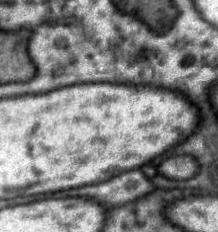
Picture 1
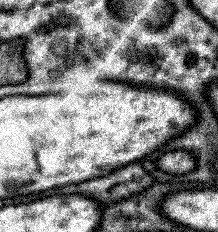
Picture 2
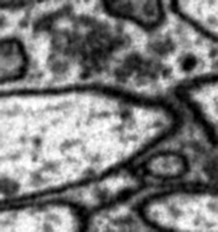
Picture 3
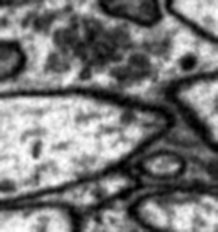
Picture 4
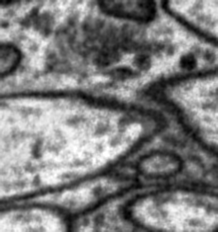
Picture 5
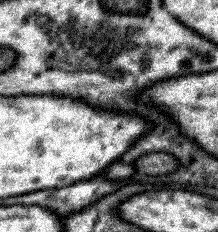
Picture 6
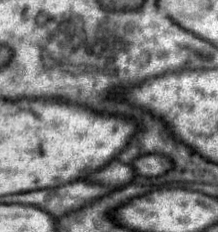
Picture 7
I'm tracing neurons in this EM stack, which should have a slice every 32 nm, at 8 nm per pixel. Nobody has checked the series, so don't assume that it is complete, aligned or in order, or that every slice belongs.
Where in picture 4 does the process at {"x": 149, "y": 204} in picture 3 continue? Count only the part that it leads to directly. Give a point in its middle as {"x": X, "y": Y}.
{"x": 182, "y": 213}

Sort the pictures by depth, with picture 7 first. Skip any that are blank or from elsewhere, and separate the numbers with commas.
7, 6, 5, 4, 3, 2, 1

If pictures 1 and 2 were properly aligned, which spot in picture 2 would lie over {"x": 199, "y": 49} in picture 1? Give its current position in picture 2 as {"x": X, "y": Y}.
{"x": 201, "y": 47}

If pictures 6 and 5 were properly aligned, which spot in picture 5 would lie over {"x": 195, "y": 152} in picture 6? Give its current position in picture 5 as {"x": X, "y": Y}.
{"x": 194, "y": 151}

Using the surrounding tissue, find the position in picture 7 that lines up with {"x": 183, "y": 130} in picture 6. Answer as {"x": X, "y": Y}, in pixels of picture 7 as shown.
{"x": 181, "y": 131}

